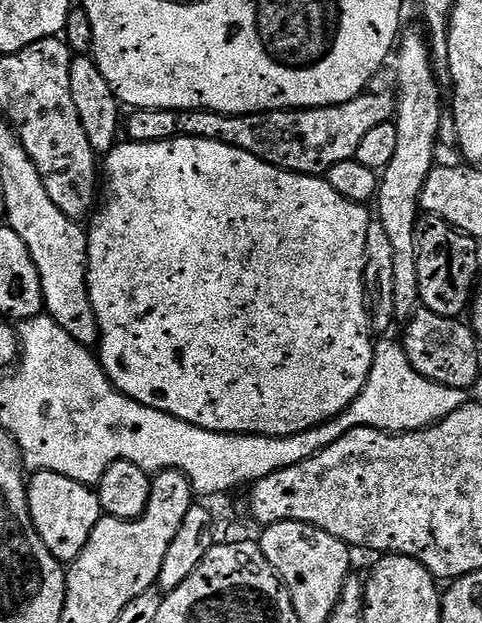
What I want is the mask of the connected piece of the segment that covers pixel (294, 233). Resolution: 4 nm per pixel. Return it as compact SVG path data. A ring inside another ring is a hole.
M176 137L162 139L156 143L119 141L116 142L112 151L107 152L105 162L107 162L107 200L104 203L102 200L101 206L90 216L89 224L91 223L91 227L86 228L87 288L89 289L89 297L93 301L95 316L99 322L97 358L103 364L103 372L111 379L111 384L121 394L128 395L133 401L137 401L141 405L163 411L167 415L197 425L201 429L220 431L226 435L296 435L302 431L311 431L319 424L328 423L330 419L337 418L361 393L375 360L376 340L371 339L373 328L369 314L369 300L363 284L363 274L367 268L367 234L369 233L369 225L373 221L372 212L370 215L367 212L368 208L362 203L354 203L345 197L341 197L341 193L337 193L337 189L333 189L333 185L329 185L326 178L318 175L298 175L292 171L282 171L257 157L253 157L253 153L245 153L233 145L225 145L215 139Z

